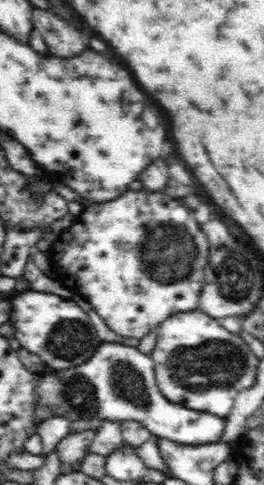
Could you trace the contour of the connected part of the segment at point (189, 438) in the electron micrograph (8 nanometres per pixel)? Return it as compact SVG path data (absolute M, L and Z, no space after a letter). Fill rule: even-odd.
M103 341L87 362L53 374L45 370L40 376L37 405L50 408L53 416L67 418L70 423L93 418L119 423L134 420L146 426L154 437L187 445L219 442L225 430L225 420L221 417L197 412L167 399L158 388L153 359L127 344Z

